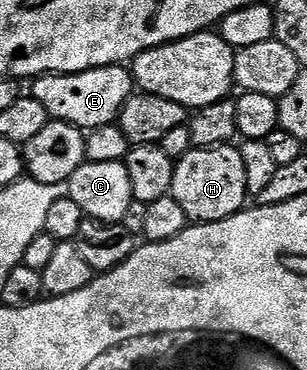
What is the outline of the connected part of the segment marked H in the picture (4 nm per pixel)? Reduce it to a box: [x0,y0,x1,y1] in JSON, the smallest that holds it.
[170,144,250,224]

